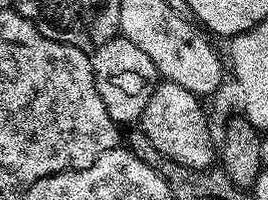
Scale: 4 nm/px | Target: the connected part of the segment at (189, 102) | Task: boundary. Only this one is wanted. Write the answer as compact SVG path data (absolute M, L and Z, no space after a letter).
M161 79L139 118L139 131L146 134L148 141L164 155L165 160L173 160L187 168L211 169L218 160L218 144L215 139L212 141L212 128L200 104L203 104L201 97L186 90L186 86Z

